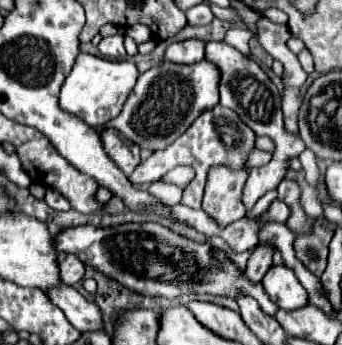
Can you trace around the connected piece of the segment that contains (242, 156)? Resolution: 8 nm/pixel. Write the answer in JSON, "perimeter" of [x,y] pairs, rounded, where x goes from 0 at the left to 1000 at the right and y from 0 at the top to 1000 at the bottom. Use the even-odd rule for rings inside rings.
{"perimeter":[[[632,304],[614,322],[596,322],[550,374],[538,391],[526,391],[503,420],[491,420],[474,438],[450,438],[421,472],[409,472],[386,507],[374,507],[374,525],[386,536],[415,536],[415,530],[444,530],[471,519],[497,490],[509,490],[515,478],[561,478],[573,490],[573,513],[567,525],[550,536],[550,548],[538,548],[532,559],[532,594],[556,600],[556,606],[585,606],[585,583],[591,583],[591,542],[602,530],[602,496],[620,478],[667,478],[667,484],[696,484],[696,472],[719,472],[725,443],[743,432],[743,380],[731,380],[731,368],[719,368],[719,357],[678,322],[661,310]]]}

